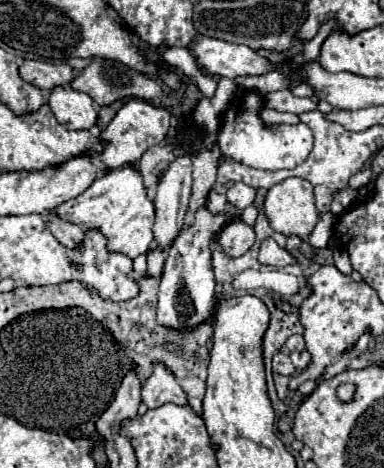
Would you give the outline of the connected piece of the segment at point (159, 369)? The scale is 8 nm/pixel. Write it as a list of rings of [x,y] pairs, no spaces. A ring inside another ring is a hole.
[[[162,363],[152,365],[152,375],[142,385],[142,401],[148,405],[148,409],[156,409],[162,403],[188,405],[186,393],[182,391],[176,375]]]

